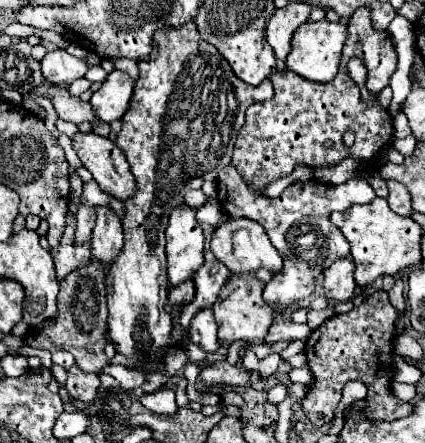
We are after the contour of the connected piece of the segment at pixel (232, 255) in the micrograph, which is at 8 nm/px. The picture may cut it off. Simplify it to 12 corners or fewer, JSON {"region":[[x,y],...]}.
{"region":[[228,220],[210,250],[232,274],[270,282],[282,258],[264,226]]}

